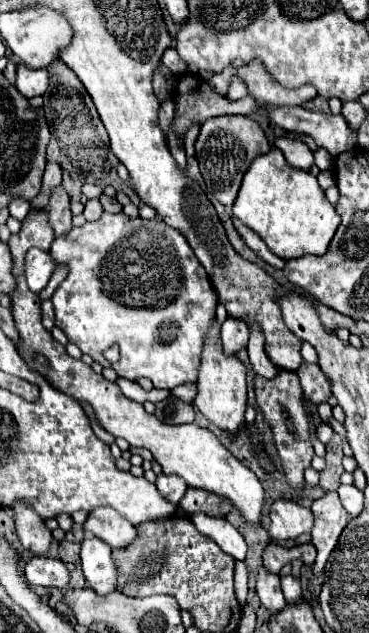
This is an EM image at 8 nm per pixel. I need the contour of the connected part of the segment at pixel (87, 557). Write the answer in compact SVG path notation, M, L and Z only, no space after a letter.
M86 537L82 541L82 571L90 589L98 595L108 595L118 589L118 573L110 551L100 539Z

